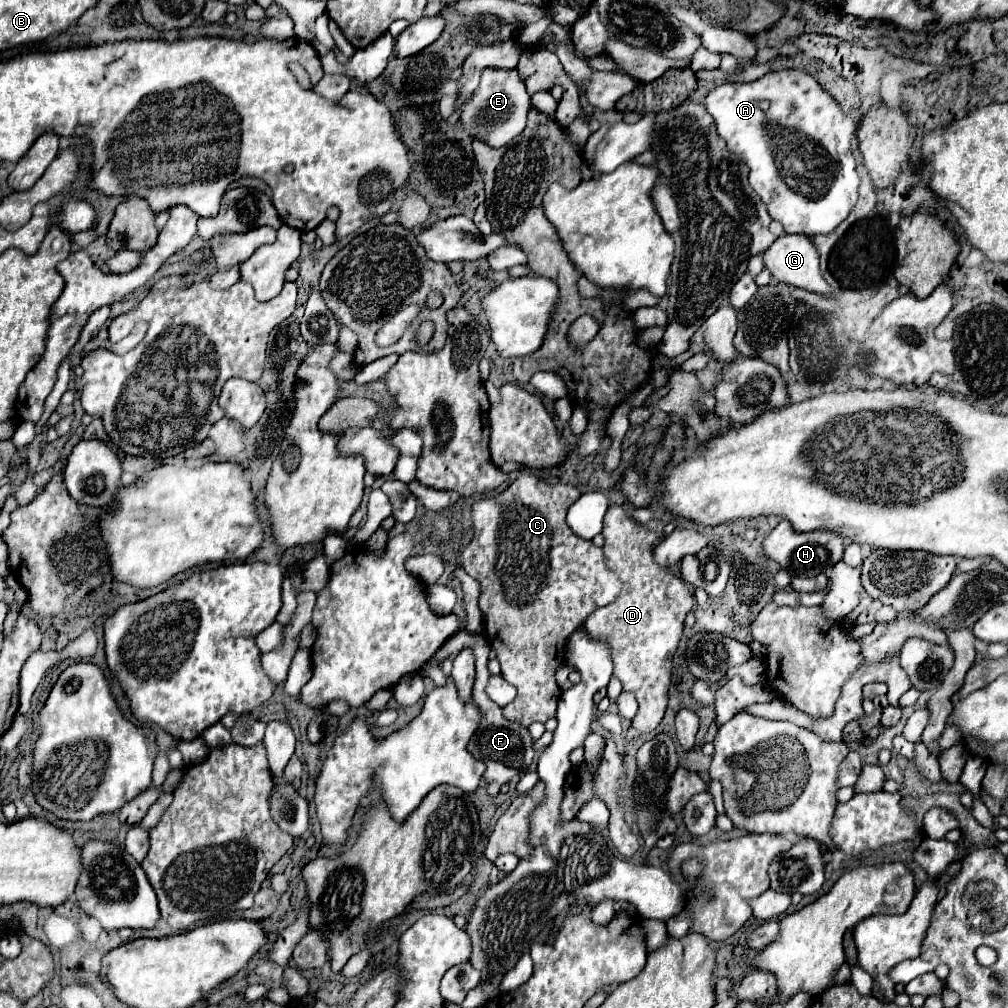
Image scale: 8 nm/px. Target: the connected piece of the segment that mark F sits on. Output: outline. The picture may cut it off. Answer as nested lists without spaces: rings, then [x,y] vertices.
[[[460,630],[456,636],[452,636],[442,648],[446,648],[446,652],[460,652],[462,648],[470,648],[476,656],[476,682],[474,682],[474,696],[472,696],[472,702],[480,708],[482,712],[482,720],[480,720],[480,726],[478,726],[478,732],[474,732],[474,736],[470,738],[470,744],[468,744],[468,752],[476,758],[476,760],[482,760],[486,764],[486,772],[484,772],[484,778],[486,778],[486,790],[490,796],[496,796],[500,792],[500,788],[510,782],[516,774],[524,774],[528,770],[528,766],[532,764],[534,760],[534,740],[530,738],[528,730],[512,720],[506,720],[502,716],[502,708],[498,704],[494,704],[488,694],[486,694],[486,684],[488,684],[488,678],[490,678],[490,672],[486,668],[488,664],[488,652],[490,652],[490,644],[488,640],[482,636],[482,634],[472,634],[468,630]]]

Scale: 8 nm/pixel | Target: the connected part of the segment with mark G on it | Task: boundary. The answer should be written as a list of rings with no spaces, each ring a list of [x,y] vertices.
[[[782,234],[762,258],[776,280],[816,294],[830,294],[830,286],[818,268],[818,250],[810,238],[802,234]]]

